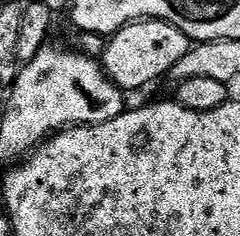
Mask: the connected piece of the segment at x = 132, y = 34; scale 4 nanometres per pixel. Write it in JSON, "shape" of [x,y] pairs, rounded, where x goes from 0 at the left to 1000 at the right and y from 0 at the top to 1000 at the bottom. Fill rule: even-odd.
{"shape":[[[604,85],[592,93],[546,93],[538,110],[513,110],[488,144],[463,148],[446,165],[446,195],[425,242],[433,318],[496,364],[521,390],[583,381],[596,364],[617,364],[629,347],[650,347],[667,326],[713,318],[725,271],[775,237],[792,203],[792,165],[742,119],[725,119],[700,93],[658,93],[646,85]]]}

